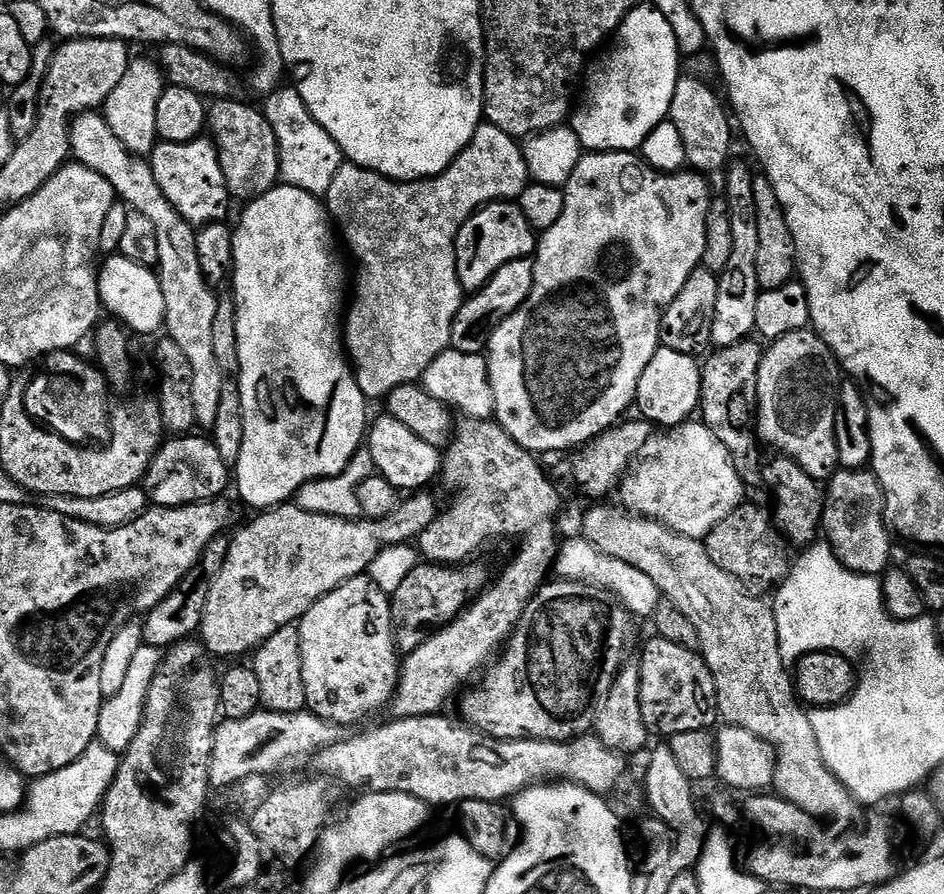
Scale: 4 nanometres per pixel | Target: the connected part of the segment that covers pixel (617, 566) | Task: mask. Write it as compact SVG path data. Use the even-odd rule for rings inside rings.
M583 538L568 540L565 544L563 541L557 547L554 572L561 580L573 580L579 584L589 584L606 590L611 596L616 596L620 600L620 605L636 618L655 617L656 610L662 603L662 594L658 586L647 574L642 574L638 566L630 566L629 563L610 558L608 554L602 554L589 540Z

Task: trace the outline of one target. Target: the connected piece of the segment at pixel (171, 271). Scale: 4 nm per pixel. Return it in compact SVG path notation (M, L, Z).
M99 111L79 113L72 121L70 139L75 163L84 164L90 170L102 174L102 178L110 182L117 197L129 209L150 218L150 222L154 222L154 230L158 230L158 275L162 298L166 298L166 332L171 340L182 346L186 358L190 358L190 394L194 398L196 422L201 429L211 430L214 418L218 418L218 402L222 402L225 375L218 366L218 358L214 358L214 314L218 296L212 293L215 291L204 281L202 266L198 266L197 229L187 224L182 214L170 206L162 190L158 190L151 163L133 156L126 146L122 146L122 142L118 142L114 130L110 130Z

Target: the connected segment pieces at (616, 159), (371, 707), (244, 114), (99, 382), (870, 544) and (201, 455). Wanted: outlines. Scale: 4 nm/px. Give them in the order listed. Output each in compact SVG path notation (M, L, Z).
M588 152L581 155L574 174L570 174L564 185L566 210L562 218L550 226L538 240L534 253L534 286L528 300L510 318L506 318L492 332L488 339L486 359L488 361L488 381L494 394L494 419L518 444L533 454L540 452L564 452L579 449L608 431L621 419L627 408L633 407L638 382L642 370L650 366L650 358L662 347L660 342L660 323L668 304L678 298L678 290L686 286L686 278L701 267L706 250L706 214L710 210L714 193L708 189L703 175L695 170L679 172L659 172L650 167L636 152Z
M355 576L339 584L333 592L310 606L308 613L298 621L298 627L307 711L330 724L345 726L356 724L374 715L379 708L387 709L391 705L396 685L400 683L402 656L396 650L396 639L392 633L392 601L371 578Z
M243 99L212 100L208 108L207 131L216 146L218 162L233 201L251 202L281 183L280 143L259 107L243 104Z
M73 351L54 352L48 362L64 372L76 374L54 374L48 380L48 388L42 392L42 398L36 402L35 417L49 431L56 432L59 436L81 446L96 440L107 433L111 427L112 405L108 402L110 386L103 372L95 365L88 365L80 360Z
M840 468L827 481L822 536L846 570L874 577L888 571L894 540L884 525L884 492L868 468Z
M176 434L171 438L165 439L163 443L161 443L160 449L156 451L156 456L150 462L150 466L148 467L148 472L144 475L144 479L142 481L142 487L144 493L148 495L149 501L157 508L181 508L182 506L186 506L187 504L201 504L202 502L206 502L207 500L215 500L217 498L223 497L225 495L224 491L227 488L230 488L230 465L226 462L222 462L222 454L218 454L218 446L213 444L211 439L207 435L204 436L196 436L197 434Z

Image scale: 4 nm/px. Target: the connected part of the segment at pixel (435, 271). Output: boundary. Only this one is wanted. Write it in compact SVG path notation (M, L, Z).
M482 122L478 126L478 130L474 130L474 138L470 138L466 150L462 150L462 154L458 154L458 158L454 158L452 165L442 174L432 176L429 180L391 180L388 176L383 176L374 170L363 168L351 162L345 162L340 165L338 174L334 174L334 182L330 182L330 190L326 197L326 207L329 217L334 221L339 235L342 237L343 243L344 240L348 243L348 248L352 251L353 258L356 259L354 291L350 296L350 307L346 312L346 323L343 325L342 335L346 345L346 355L351 363L352 371L356 374L358 390L362 390L365 401L383 401L398 386L417 383L423 377L424 371L430 366L430 362L434 362L434 358L438 358L438 354L449 351L452 343L454 318L458 314L461 304L466 299L466 293L460 286L458 270L456 269L456 239L458 234L462 230L464 223L480 208L483 208L484 205L515 201L529 183L530 177L528 175L528 167L524 161L524 149L518 143L517 137L506 134L502 130L498 130L498 126L487 122Z

